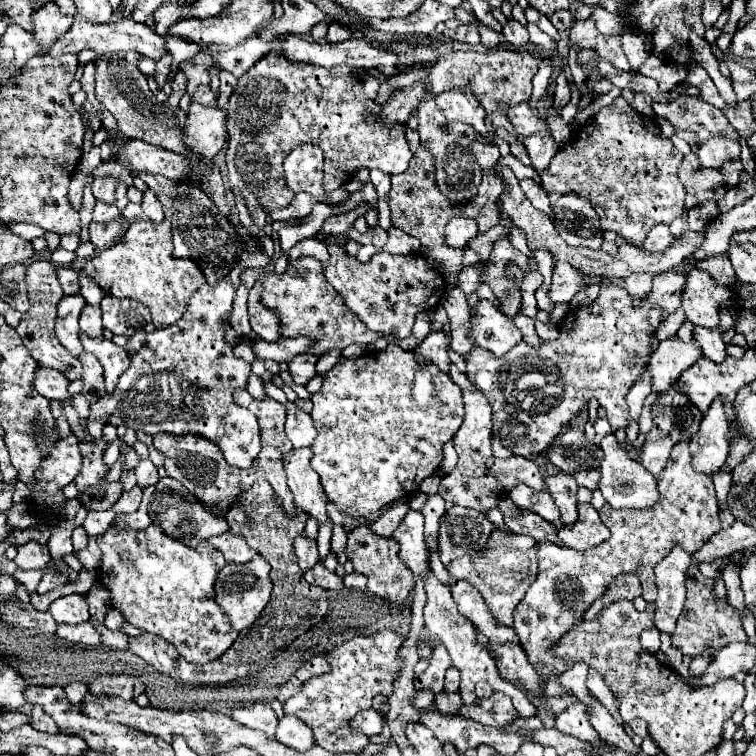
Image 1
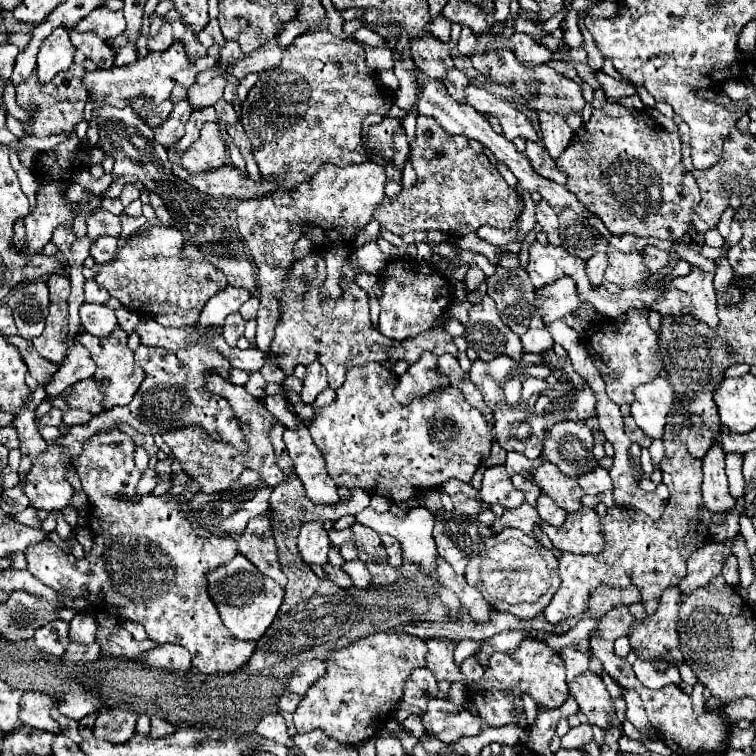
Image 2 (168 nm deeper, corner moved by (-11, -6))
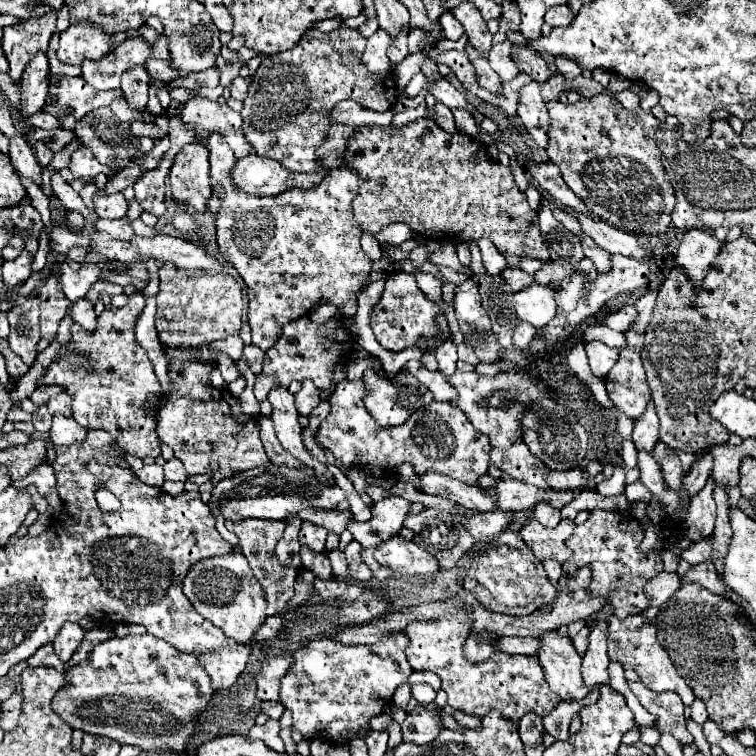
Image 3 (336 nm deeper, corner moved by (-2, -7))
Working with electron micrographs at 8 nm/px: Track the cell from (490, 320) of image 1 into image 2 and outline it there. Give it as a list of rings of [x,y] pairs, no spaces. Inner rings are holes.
[[[485,296],[483,302],[475,304],[475,308],[469,312],[465,340],[481,360],[491,360],[501,354],[513,360],[523,356],[519,336],[515,336],[515,332],[511,332],[511,328],[501,322],[495,302],[489,296]]]

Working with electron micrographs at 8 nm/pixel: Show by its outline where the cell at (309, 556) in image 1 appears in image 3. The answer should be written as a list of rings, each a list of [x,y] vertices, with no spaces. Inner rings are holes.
[[[304,521],[302,529],[300,529],[300,543],[312,547],[314,551],[324,551],[326,535],[328,535],[328,531],[324,527],[318,527],[310,521]]]

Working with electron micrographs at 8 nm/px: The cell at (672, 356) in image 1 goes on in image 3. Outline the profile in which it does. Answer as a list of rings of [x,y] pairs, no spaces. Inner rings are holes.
[[[654,403],[648,405],[646,413],[634,421],[632,441],[638,451],[646,451],[646,453],[652,453],[654,445],[660,441],[658,439],[658,415],[656,415]]]

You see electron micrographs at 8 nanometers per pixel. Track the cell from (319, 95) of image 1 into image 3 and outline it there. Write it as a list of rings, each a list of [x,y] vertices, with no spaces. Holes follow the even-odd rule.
[[[340,27],[330,31],[332,39],[310,39],[300,41],[294,49],[282,51],[276,55],[264,57],[258,71],[254,73],[254,81],[250,83],[248,97],[244,99],[242,119],[244,119],[244,135],[252,143],[254,151],[262,157],[272,157],[280,161],[288,171],[316,171],[322,165],[314,159],[316,149],[324,141],[330,129],[330,109],[344,99],[354,99],[364,103],[368,109],[388,111],[398,101],[398,87],[394,73],[370,73],[366,65],[360,61],[360,55],[366,47],[366,37],[358,33],[358,29]]]

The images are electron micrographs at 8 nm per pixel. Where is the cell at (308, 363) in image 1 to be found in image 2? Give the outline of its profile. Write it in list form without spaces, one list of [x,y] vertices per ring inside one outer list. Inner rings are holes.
[[[309,364],[303,380],[301,398],[305,402],[315,402],[317,394],[325,390],[325,386],[327,386],[327,370],[323,368],[323,364]]]

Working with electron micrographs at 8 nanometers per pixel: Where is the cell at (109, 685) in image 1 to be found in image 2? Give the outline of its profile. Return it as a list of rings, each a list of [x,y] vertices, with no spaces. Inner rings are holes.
[[[111,706],[107,712],[101,712],[95,722],[95,736],[109,742],[127,742],[133,736],[139,714],[127,706]]]

